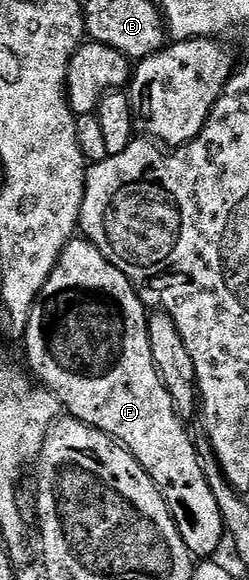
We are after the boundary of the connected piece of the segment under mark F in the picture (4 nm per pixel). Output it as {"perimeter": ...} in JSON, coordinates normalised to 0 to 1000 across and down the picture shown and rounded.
{"perimeter":[[[289,412],[237,441],[237,452],[197,474],[197,481],[181,488],[181,495],[165,495],[165,502],[149,509],[149,516],[133,522],[133,529],[108,545],[108,564],[84,576],[92,595],[108,600],[108,622],[124,628],[120,641],[161,650],[169,669],[217,681],[221,690],[281,717],[305,719],[325,729],[369,733],[382,740],[402,740],[422,750],[438,750],[458,760],[494,767],[526,783],[534,791],[550,791],[550,798],[566,798],[566,805],[598,819],[598,826],[614,826],[614,833],[631,840],[631,847],[647,847],[647,853],[663,860],[663,867],[687,883],[687,893],[703,897],[711,916],[727,922],[727,929],[743,936],[743,943],[767,952],[771,962],[783,964],[847,964],[867,959],[863,952],[880,947],[880,938],[904,933],[904,914],[896,897],[888,895],[888,881],[871,874],[871,860],[855,860],[855,847],[839,847],[839,833],[823,826],[823,812],[807,812],[807,798],[791,791],[791,778],[771,748],[751,748],[739,721],[703,710],[695,702],[695,688],[679,688],[679,674],[663,674],[663,667],[639,652],[631,633],[614,626],[614,605],[598,605],[598,578],[590,576],[590,548],[598,545],[594,528],[574,524],[574,517],[558,512],[558,505],[526,491],[518,479],[486,467],[470,467],[470,460],[454,460],[454,453],[438,453],[422,447],[422,440],[406,440],[406,433],[390,433],[390,426],[369,416],[345,412]]]}

